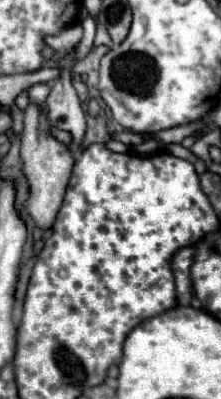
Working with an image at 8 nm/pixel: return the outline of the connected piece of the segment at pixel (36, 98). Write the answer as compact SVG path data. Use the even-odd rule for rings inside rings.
M34 84L34 86L30 86L28 88L28 100L30 100L30 104L40 106L46 100L48 92L50 92L50 84Z

